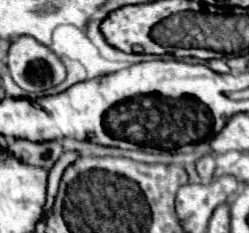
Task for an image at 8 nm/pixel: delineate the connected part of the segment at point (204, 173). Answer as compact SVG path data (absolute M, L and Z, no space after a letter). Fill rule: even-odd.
M212 153L204 155L198 163L196 163L196 169L198 169L198 175L202 179L212 179L214 175L214 169L216 169L216 157Z

